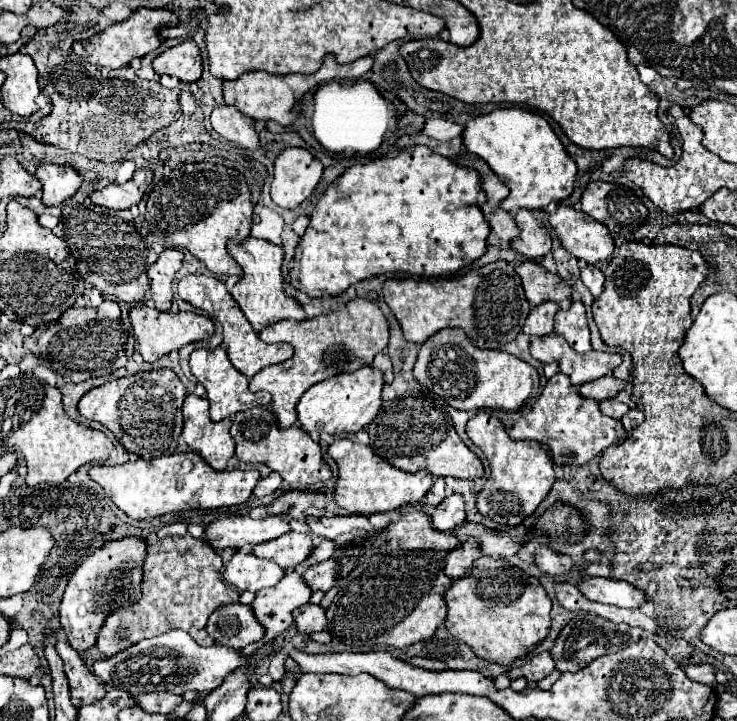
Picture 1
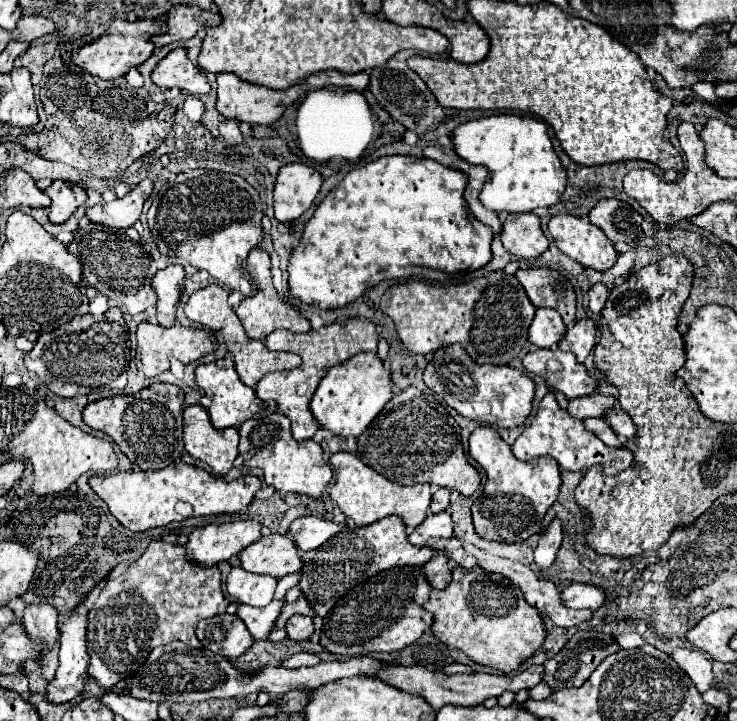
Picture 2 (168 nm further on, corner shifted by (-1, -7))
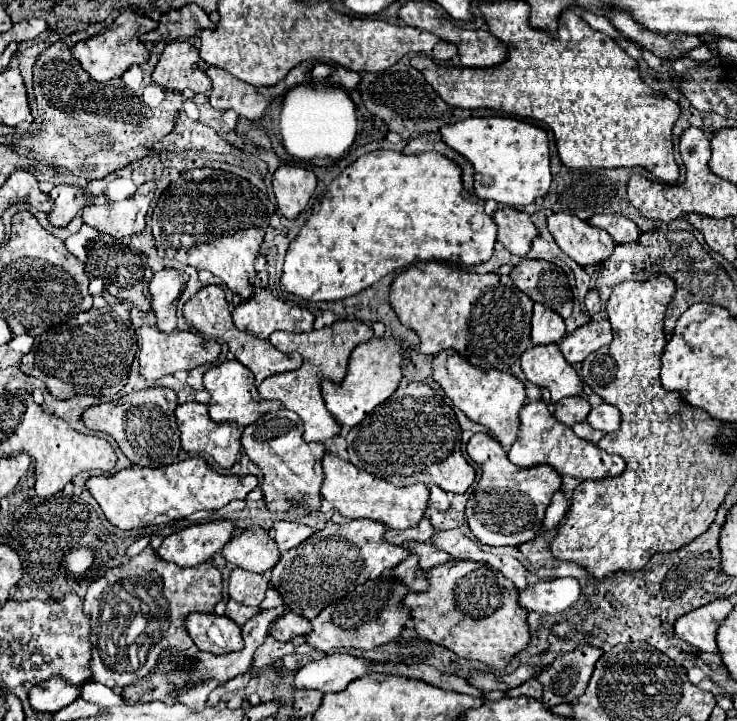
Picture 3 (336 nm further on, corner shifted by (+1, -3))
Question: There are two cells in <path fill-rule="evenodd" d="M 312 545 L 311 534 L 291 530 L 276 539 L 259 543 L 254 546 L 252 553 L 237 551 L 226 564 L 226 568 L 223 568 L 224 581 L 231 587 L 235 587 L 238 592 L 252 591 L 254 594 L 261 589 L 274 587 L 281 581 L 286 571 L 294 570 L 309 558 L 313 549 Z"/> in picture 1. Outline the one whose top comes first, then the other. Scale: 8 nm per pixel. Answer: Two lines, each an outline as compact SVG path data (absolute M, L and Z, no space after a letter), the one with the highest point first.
M291 530L284 535L259 543L254 546L252 553L259 559L274 561L285 571L294 570L302 564L313 549L311 534L299 533Z
M237 551L223 568L226 584L235 587L238 592L256 593L267 587L274 587L284 577L285 570L274 561L259 559L253 553Z

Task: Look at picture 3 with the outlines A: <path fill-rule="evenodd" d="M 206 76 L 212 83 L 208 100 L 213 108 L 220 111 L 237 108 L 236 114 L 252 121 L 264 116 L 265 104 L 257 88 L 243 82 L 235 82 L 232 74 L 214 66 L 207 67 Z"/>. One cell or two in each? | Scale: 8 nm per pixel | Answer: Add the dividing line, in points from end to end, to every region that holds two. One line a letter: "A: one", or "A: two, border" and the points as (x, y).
A: one

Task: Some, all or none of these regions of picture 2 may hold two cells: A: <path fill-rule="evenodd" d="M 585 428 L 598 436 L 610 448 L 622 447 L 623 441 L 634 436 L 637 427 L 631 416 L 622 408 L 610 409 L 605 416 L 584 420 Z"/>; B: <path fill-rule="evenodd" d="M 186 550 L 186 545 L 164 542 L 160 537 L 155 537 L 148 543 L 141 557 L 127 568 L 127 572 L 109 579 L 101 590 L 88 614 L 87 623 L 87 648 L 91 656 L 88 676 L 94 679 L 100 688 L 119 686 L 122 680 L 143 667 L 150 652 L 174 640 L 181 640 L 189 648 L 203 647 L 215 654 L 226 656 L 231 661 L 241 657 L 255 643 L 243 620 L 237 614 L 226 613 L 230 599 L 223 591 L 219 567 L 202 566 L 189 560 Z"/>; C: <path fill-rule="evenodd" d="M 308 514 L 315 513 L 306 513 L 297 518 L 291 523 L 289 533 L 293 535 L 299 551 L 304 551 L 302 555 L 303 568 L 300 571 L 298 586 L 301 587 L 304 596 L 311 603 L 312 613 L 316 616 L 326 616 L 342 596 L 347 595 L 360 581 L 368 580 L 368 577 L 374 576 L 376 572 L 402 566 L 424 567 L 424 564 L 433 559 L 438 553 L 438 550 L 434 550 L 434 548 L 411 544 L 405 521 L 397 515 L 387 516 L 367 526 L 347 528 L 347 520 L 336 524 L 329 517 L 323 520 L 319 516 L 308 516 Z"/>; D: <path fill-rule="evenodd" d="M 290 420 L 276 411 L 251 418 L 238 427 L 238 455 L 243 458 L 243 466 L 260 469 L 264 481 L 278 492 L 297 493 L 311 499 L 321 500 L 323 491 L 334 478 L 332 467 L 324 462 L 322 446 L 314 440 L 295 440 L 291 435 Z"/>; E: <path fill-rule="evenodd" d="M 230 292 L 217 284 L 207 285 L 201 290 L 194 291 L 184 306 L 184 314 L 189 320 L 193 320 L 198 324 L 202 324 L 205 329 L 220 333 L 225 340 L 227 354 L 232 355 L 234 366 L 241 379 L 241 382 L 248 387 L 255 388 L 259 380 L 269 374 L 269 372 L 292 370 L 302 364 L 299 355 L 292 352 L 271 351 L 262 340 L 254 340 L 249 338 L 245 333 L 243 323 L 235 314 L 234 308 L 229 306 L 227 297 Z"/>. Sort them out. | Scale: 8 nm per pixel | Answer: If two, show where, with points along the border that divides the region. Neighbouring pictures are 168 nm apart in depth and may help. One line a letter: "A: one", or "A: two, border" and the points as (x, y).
A: two, border (605, 416), (613, 431), (623, 440)
B: two, border (225, 613), (206, 617), (196, 627), (195, 633), (202, 646)
C: two, border (346, 528), (330, 537), (321, 546), (304, 552)
D: one
E: one

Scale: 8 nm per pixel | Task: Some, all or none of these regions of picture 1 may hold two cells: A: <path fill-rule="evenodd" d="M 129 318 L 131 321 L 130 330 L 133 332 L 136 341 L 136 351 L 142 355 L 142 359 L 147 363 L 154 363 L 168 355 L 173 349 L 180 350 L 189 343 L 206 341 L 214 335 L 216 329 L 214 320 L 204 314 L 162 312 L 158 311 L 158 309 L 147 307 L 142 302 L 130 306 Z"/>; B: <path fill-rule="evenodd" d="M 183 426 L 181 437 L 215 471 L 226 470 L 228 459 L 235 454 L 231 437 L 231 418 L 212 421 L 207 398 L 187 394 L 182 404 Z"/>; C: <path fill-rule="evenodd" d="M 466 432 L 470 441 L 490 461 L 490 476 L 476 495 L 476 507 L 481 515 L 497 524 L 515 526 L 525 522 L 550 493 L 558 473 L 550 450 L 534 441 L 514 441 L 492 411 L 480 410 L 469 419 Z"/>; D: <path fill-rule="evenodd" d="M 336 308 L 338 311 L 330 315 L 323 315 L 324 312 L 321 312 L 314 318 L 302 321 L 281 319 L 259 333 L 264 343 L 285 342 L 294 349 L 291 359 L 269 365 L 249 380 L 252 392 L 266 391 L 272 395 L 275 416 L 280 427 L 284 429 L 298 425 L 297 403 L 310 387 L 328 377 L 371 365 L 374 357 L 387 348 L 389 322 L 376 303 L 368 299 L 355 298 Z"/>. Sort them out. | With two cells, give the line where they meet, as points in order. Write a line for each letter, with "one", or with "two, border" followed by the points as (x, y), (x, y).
A: one
B: one
C: one
D: one

